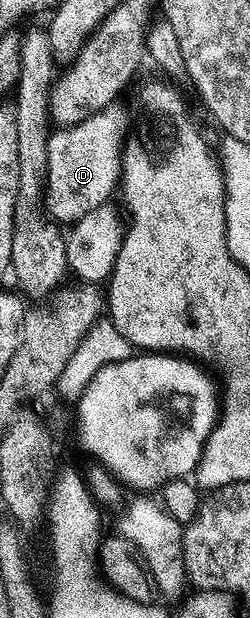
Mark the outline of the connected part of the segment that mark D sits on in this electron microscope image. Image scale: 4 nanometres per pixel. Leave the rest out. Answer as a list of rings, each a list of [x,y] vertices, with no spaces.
[[[117,102],[87,116],[82,122],[60,126],[53,131],[48,149],[48,187],[46,207],[53,220],[71,226],[90,210],[109,203],[112,191],[117,191],[122,180],[124,148],[130,135],[128,112]]]

